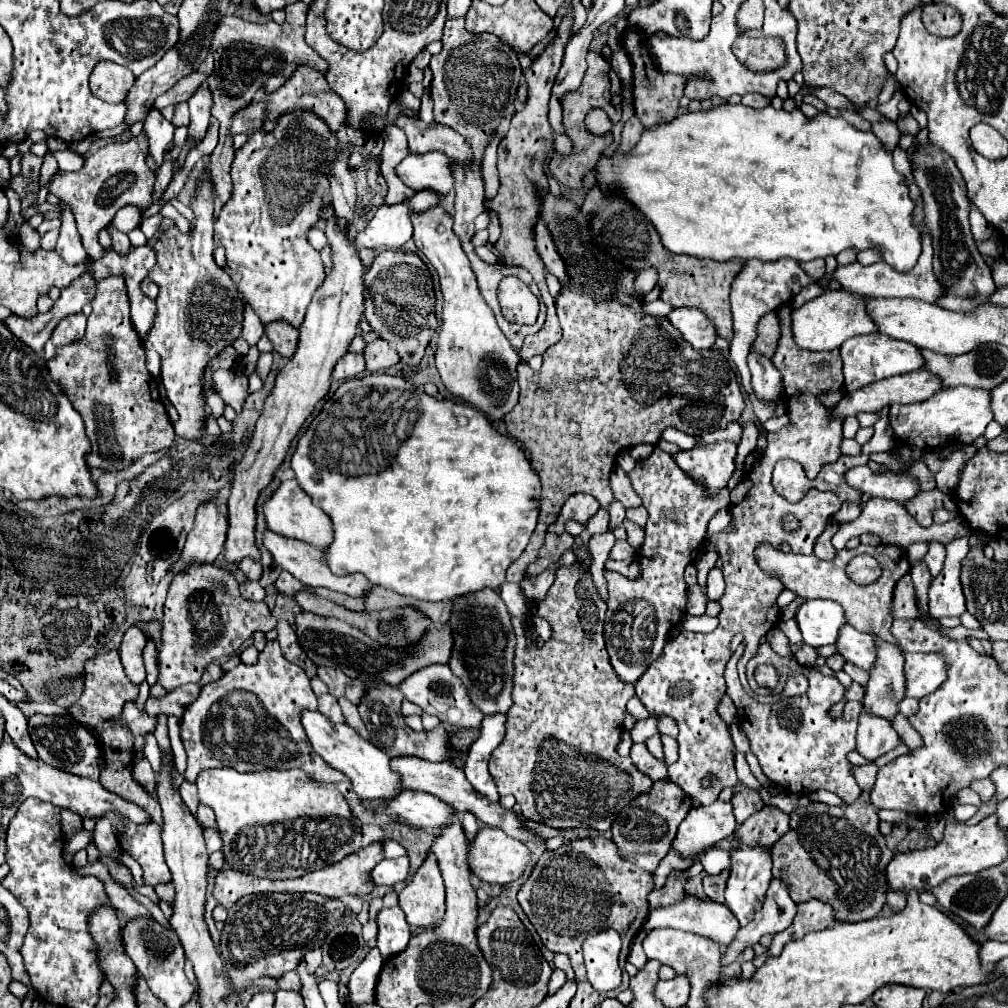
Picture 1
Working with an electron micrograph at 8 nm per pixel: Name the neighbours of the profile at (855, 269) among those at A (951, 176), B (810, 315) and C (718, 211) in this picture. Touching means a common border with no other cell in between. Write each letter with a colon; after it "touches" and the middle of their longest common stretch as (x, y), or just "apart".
A: touches (929, 230)
B: touches (852, 292)
C: touches (912, 220)

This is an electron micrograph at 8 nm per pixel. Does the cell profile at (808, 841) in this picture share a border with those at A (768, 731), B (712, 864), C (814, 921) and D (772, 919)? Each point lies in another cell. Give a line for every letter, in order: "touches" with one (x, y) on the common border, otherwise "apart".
A: touches (855, 801)
B: apart
C: touches (826, 901)
D: touches (789, 887)

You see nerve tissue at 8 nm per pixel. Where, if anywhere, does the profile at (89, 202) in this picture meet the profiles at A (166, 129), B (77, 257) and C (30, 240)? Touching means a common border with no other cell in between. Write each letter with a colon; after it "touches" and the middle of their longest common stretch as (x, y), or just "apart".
A: touches (147, 140)
B: touches (76, 227)
C: apart

